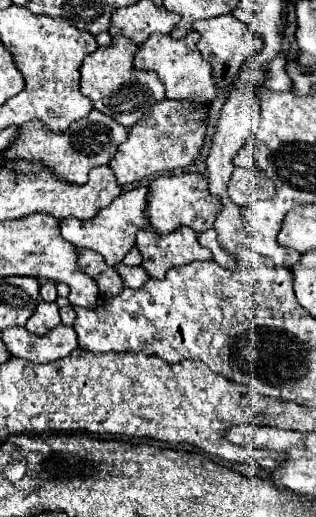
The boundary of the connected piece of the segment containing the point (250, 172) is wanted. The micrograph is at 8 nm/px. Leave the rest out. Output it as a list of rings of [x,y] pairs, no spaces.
[[[236,167],[228,183],[228,195],[236,205],[250,205],[272,199],[276,195],[276,185],[258,169]]]

